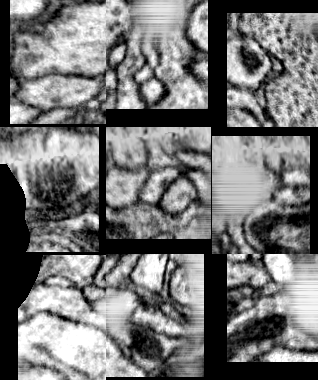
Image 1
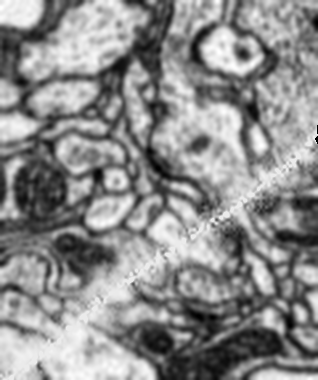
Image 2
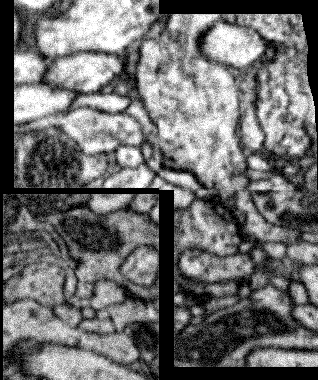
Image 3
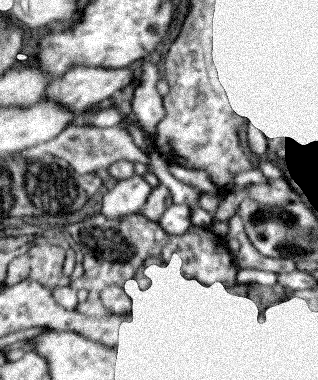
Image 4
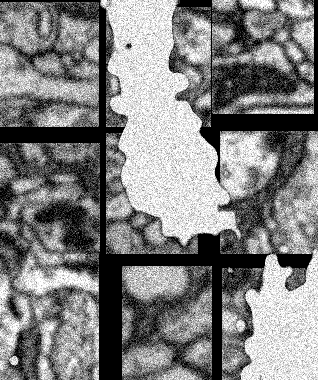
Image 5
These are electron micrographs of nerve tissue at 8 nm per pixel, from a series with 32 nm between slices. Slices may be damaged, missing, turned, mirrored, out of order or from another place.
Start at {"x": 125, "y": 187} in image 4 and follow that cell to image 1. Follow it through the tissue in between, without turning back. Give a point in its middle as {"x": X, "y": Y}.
{"x": 121, "y": 190}

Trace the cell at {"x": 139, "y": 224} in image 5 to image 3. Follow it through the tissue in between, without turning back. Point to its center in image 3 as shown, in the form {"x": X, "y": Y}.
{"x": 147, "y": 198}

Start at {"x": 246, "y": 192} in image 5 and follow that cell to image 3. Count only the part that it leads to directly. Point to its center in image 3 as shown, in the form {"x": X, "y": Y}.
{"x": 116, "y": 11}

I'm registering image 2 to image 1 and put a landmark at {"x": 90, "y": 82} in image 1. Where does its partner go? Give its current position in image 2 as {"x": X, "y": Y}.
{"x": 84, "y": 87}

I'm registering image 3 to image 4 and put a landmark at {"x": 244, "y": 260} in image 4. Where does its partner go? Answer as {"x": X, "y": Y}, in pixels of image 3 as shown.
{"x": 250, "y": 230}

